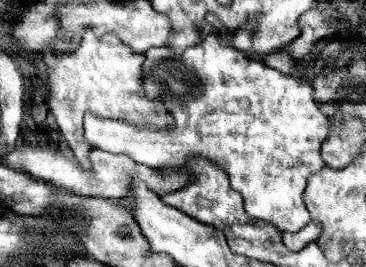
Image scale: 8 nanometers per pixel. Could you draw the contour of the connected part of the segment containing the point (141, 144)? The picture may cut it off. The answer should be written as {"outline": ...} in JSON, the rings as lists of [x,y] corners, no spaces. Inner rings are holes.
{"outline":[[[206,36],[204,42],[186,48],[184,54],[158,62],[148,62],[146,52],[142,66],[142,86],[148,100],[164,102],[168,114],[174,118],[174,126],[152,130],[128,124],[124,120],[108,120],[94,114],[84,114],[84,140],[92,148],[100,148],[112,154],[126,154],[134,162],[150,168],[180,166],[190,156],[204,156],[224,168],[232,188],[242,194],[244,210],[250,218],[270,222],[280,228],[280,232],[298,232],[304,228],[304,224],[310,222],[310,214],[302,202],[302,192],[306,188],[308,176],[320,172],[324,166],[320,144],[330,130],[330,120],[320,112],[310,84],[284,76],[282,72],[272,70],[258,60],[246,58],[242,52],[228,48],[228,44],[220,44],[216,36]]]}

